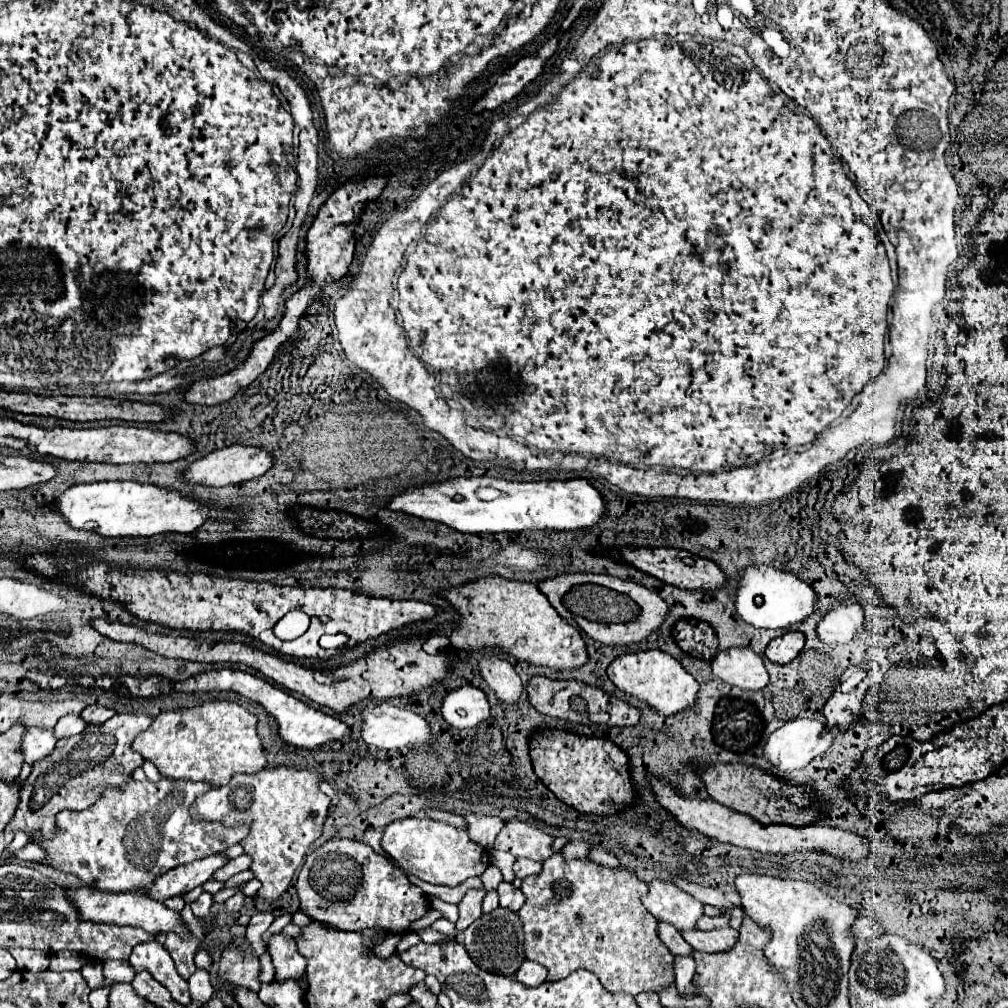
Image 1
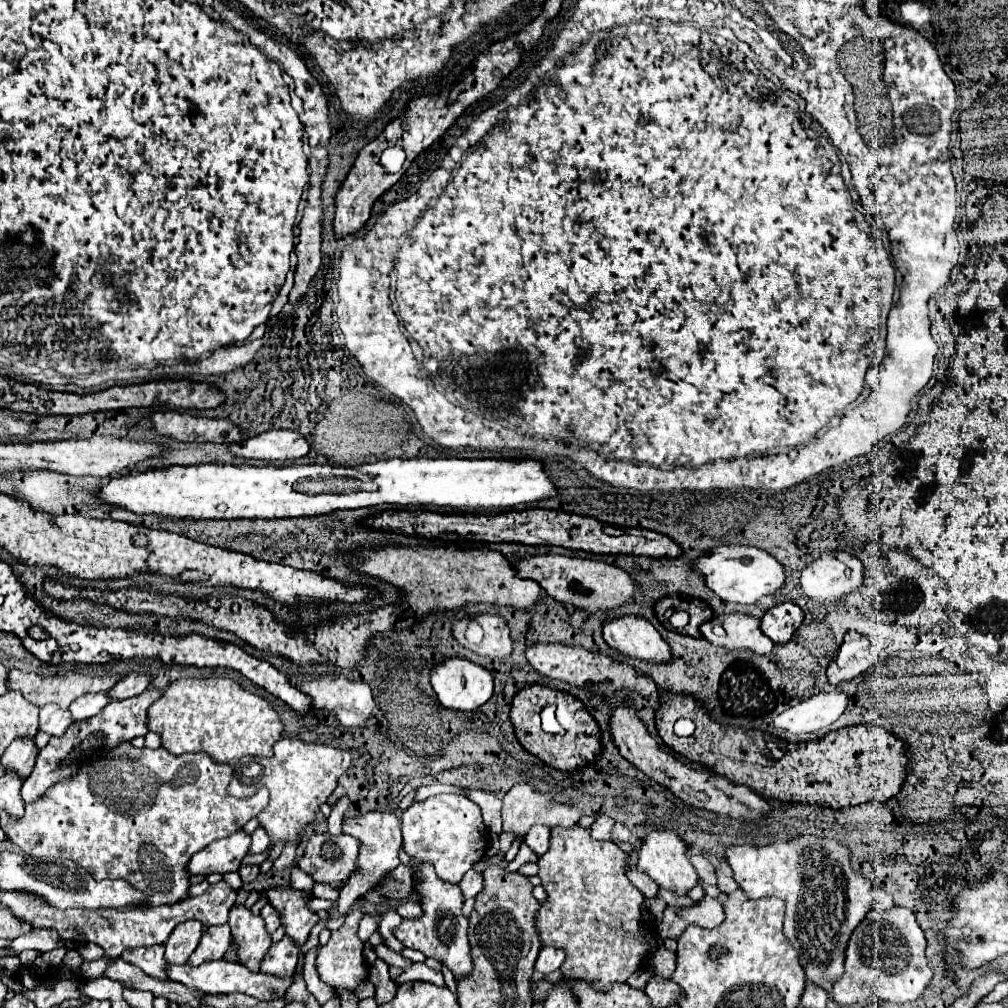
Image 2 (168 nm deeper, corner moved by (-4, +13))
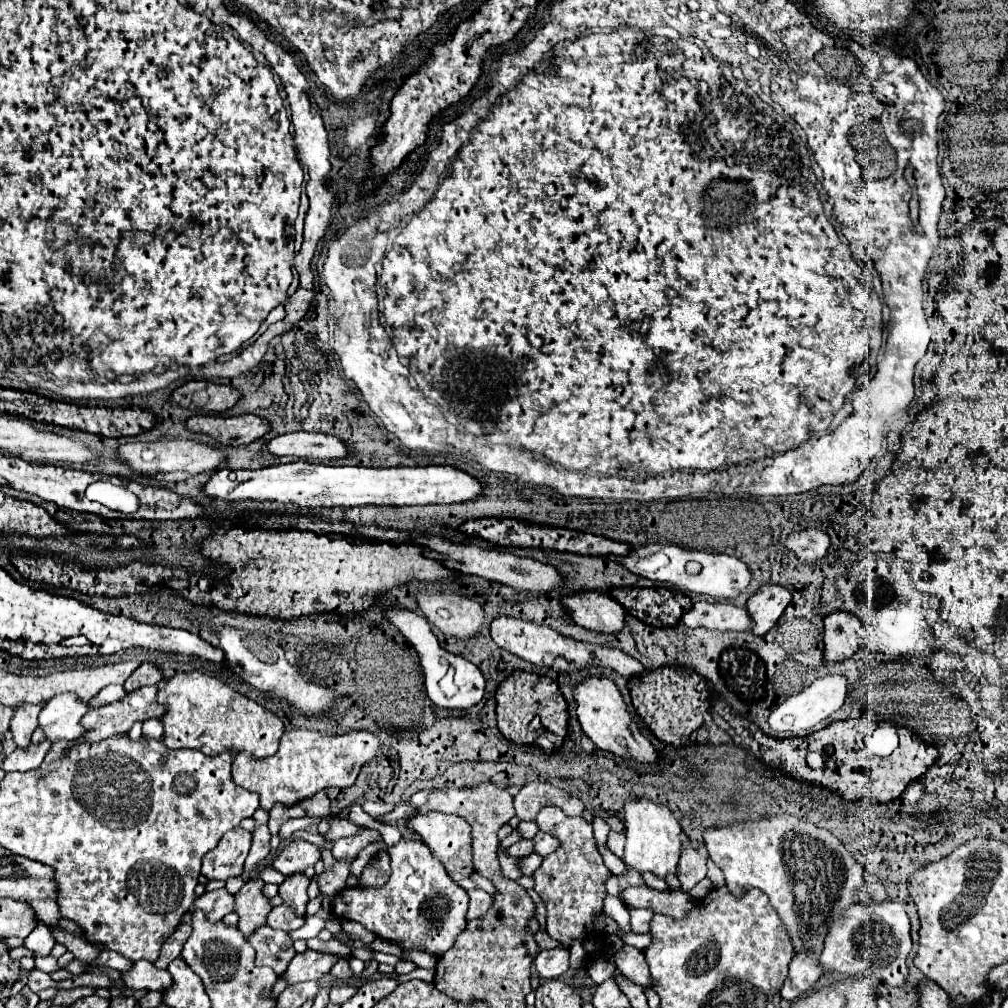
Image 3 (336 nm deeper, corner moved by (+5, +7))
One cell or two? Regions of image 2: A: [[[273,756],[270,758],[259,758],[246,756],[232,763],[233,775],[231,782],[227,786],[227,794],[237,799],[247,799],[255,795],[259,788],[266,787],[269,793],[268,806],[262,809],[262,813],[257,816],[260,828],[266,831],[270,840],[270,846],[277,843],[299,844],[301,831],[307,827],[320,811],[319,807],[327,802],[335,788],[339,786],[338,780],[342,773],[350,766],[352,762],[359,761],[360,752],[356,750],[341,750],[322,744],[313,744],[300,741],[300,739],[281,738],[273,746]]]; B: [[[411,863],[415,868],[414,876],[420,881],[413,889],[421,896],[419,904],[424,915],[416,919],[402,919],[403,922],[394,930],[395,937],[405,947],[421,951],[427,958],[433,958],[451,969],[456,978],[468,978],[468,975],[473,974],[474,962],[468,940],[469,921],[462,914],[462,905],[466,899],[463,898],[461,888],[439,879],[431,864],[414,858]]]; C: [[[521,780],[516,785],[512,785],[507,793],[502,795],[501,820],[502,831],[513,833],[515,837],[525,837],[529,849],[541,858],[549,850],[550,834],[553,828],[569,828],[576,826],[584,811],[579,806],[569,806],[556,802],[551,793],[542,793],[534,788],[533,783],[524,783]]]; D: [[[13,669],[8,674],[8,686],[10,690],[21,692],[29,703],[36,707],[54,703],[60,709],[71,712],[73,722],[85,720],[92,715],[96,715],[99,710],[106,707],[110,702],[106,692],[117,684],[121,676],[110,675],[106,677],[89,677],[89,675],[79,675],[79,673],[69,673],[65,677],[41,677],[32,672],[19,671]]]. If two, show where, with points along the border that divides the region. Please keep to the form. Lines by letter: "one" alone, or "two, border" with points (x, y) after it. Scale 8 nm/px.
A: one
B: one
C: two, border (550, 830), (543, 824), (535, 824), (525, 836)
D: two, border (105, 692), (99, 691), (81, 695), (67, 707), (68, 709)

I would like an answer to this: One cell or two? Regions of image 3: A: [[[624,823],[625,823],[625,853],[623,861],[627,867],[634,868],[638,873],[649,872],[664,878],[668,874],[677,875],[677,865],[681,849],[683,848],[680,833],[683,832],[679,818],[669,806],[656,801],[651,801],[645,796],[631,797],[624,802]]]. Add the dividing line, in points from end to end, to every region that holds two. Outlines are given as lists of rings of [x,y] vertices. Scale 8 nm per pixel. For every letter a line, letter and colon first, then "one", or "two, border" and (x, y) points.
A: one

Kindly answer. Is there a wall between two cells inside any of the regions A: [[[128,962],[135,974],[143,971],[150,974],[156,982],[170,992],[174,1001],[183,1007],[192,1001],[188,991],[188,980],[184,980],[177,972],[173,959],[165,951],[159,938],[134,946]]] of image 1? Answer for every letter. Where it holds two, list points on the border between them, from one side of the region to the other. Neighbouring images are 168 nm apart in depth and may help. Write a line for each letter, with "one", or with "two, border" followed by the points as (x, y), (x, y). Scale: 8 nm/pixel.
A: one

